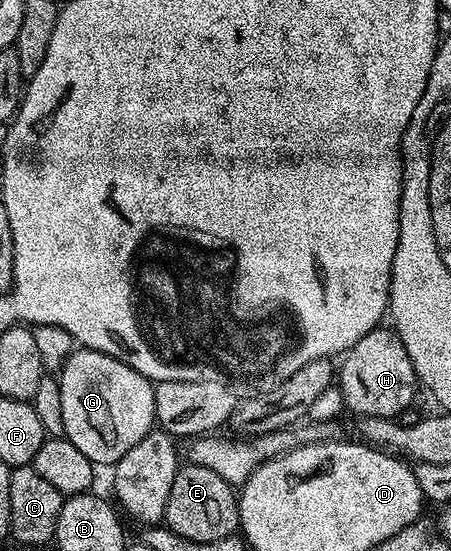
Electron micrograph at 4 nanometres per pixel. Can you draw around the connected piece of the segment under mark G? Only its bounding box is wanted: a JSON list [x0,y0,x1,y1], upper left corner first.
[57,348,156,466]

